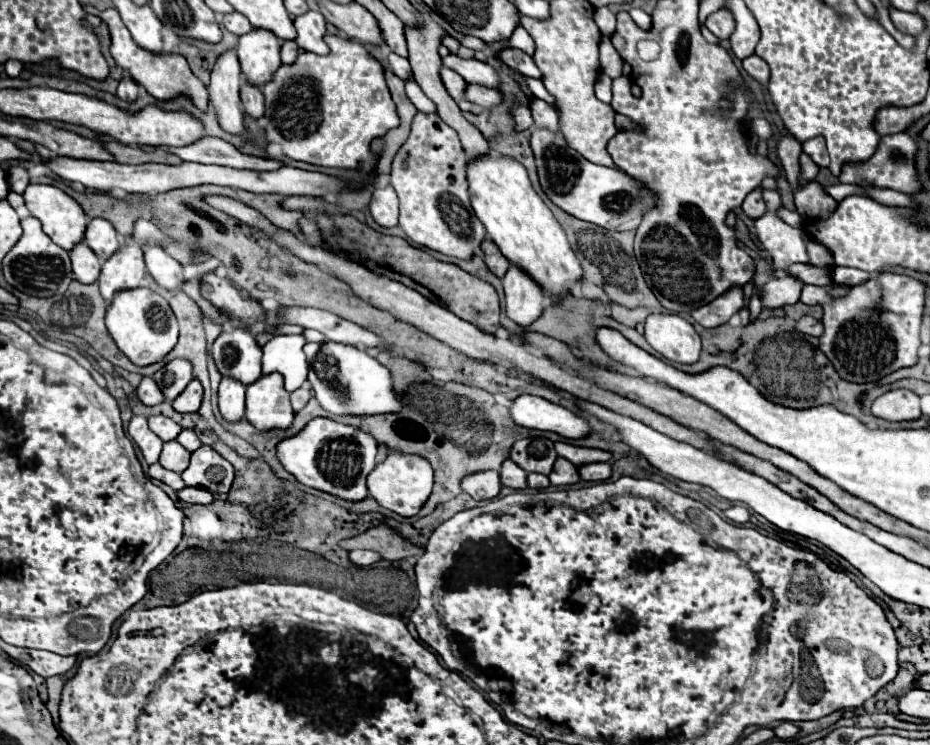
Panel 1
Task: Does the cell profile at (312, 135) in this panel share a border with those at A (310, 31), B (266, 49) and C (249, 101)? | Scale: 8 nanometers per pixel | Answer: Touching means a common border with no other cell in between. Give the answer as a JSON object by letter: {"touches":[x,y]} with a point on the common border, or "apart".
{"A":{"touches":[325,44]},"B":{"touches":[272,75]},"C":{"touches":[263,103]}}

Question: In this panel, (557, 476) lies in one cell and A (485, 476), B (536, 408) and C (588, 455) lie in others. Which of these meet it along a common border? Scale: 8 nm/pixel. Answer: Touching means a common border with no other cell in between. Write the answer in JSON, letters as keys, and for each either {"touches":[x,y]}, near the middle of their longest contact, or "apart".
{"A":"apart","B":"apart","C":{"touches":[568,460]}}

